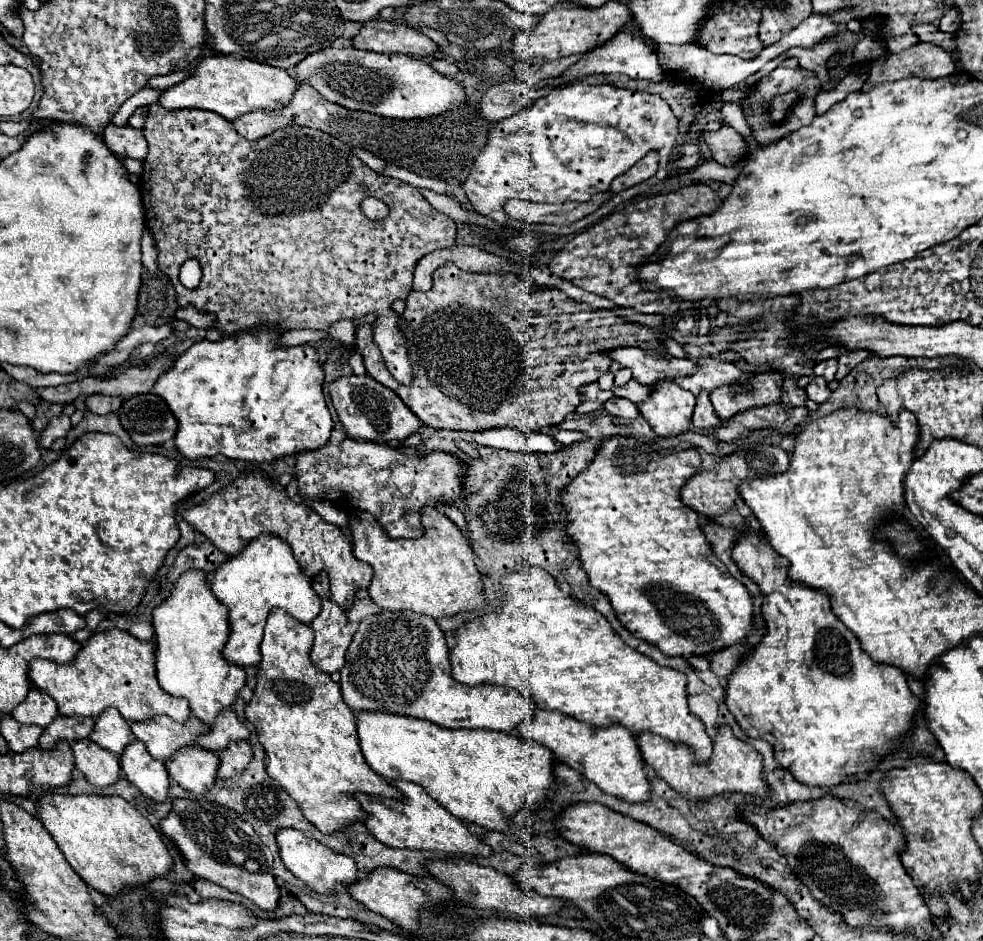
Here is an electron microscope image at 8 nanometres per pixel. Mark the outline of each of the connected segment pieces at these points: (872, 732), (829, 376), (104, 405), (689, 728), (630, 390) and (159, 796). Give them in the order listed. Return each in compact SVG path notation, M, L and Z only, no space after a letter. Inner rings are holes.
M745 528L735 540L731 558L761 588L767 632L727 678L725 704L729 712L751 738L767 740L775 748L775 760L781 768L791 764L789 772L803 784L833 786L845 778L865 776L877 764L877 758L913 726L919 698L911 694L905 674L891 664L871 660L857 636L831 612L825 592L789 580L789 562L773 550L767 536Z
M831 358L815 366L815 376L823 376L827 382L831 382L835 376L835 370L837 370L837 358Z
M93 394L87 398L85 406L95 412L95 414L109 414L109 412L117 412L123 404L121 396L103 396L103 394Z
M523 564L519 570L501 578L503 604L475 618L455 632L455 648L449 652L453 678L461 684L499 684L519 690L525 698L531 698L541 710L559 710L575 720L589 722L593 726L621 724L633 734L649 730L675 744L687 744L695 750L697 760L707 760L713 750L713 742L705 732L705 724L691 714L687 706L687 676L675 668L665 668L651 658L629 648L611 628L603 614L587 608L581 600L563 594L555 578L539 566Z
M629 380L627 384L623 384L623 386L613 386L611 388L611 392L615 394L615 396L619 396L619 398L627 398L627 400L631 400L631 402L635 402L635 404L641 404L647 396L649 396L649 392L651 392L651 386L643 386L643 384L639 384L637 380Z
M137 740L125 746L121 754L121 770L125 772L125 778L143 792L143 796L155 802L165 802L169 798L167 768L145 750L143 742Z

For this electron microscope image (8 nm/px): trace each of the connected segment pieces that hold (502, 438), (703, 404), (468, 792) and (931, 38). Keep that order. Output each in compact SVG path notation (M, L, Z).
M489 428L473 432L473 440L481 446L511 452L555 452L559 444L547 432L521 432L515 428Z
M699 392L697 396L697 406L693 412L693 426L711 432L711 428L717 428L721 424L721 418L715 414L711 400L709 400L709 392Z
M357 712L359 746L367 764L385 780L409 780L427 790L427 794L447 808L453 816L479 824L487 830L511 832L509 818L521 810L529 800L543 802L553 782L553 754L541 744L495 732L495 730L447 730L427 720L409 718L389 712Z
M913 24L913 32L919 36L921 42L933 42L933 44L945 48L949 54L955 54L957 52L953 34L941 32L935 24Z

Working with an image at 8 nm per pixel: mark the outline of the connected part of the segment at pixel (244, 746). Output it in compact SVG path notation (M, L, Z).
M245 740L239 742L231 742L227 748L219 750L219 768L217 768L217 778L231 778L239 772L243 772L243 768L247 768L253 752L251 752L251 744Z

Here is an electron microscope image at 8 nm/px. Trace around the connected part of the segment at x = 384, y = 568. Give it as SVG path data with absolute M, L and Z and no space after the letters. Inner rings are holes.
M425 506L421 512L423 536L415 540L391 540L387 532L383 532L375 516L367 512L349 514L353 554L373 568L373 578L369 584L371 600L383 610L413 610L433 618L481 608L485 604L483 582L475 566L475 556L471 552L469 540L437 508Z

